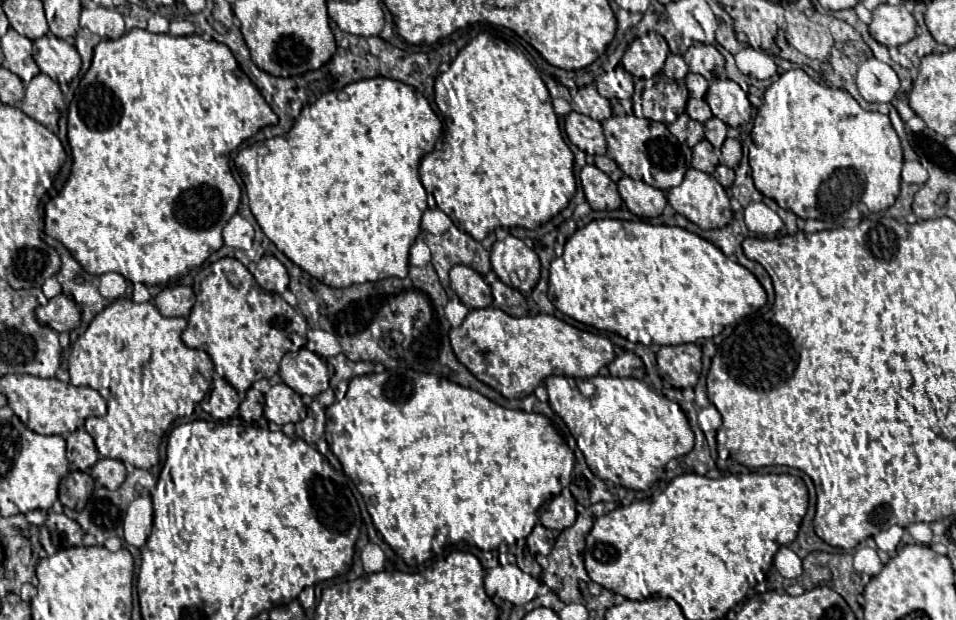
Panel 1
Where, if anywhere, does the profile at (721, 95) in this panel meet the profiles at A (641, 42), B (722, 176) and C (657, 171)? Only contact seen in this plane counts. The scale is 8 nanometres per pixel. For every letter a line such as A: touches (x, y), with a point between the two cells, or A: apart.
A: apart
B: apart
C: apart

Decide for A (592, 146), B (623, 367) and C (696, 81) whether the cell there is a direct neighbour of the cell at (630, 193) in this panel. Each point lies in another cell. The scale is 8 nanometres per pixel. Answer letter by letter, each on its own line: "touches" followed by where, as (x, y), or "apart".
A: apart
B: apart
C: apart

